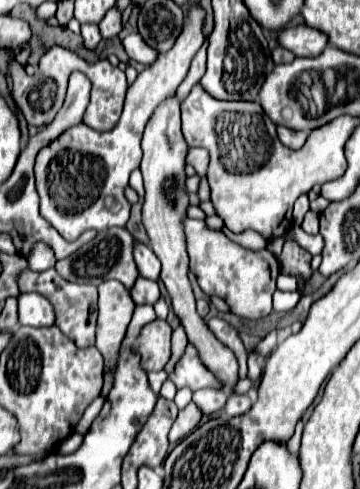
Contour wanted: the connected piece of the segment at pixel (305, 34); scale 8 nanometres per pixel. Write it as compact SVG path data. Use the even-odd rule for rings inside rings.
M306 24L290 26L290 28L282 30L278 36L278 42L280 42L280 46L292 50L296 56L306 56L306 58L320 56L324 52L324 48L328 46L326 34L316 28L310 28Z

